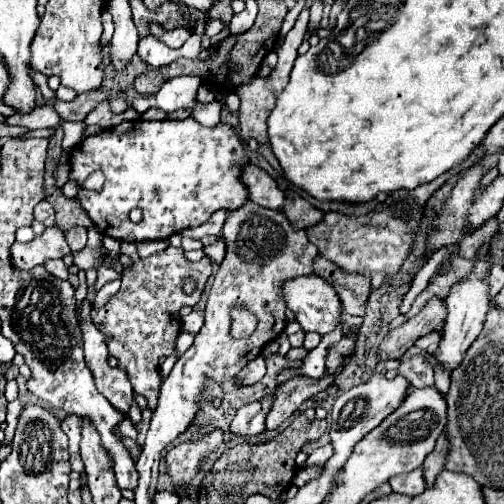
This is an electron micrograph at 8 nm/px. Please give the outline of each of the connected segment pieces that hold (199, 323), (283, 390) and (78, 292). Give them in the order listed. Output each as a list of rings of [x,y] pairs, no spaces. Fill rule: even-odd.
[[[193,310],[190,314],[181,319],[181,327],[185,332],[197,334],[204,324],[204,315],[197,310]]]
[[[325,372],[321,378],[313,380],[309,376],[295,376],[283,384],[277,386],[277,400],[273,404],[273,410],[267,416],[267,430],[279,428],[293,412],[311,396],[325,390],[335,378]]]
[[[84,270],[78,272],[79,285],[75,289],[76,311],[78,310],[81,302],[87,297],[88,286],[86,282],[86,273]]]

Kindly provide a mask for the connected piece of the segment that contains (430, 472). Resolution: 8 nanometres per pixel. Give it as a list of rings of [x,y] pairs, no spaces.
[[[441,434],[439,440],[437,440],[437,444],[435,444],[435,450],[425,458],[425,464],[423,464],[423,472],[425,472],[425,482],[427,482],[427,486],[433,486],[435,476],[445,468],[443,462],[445,462],[447,450],[449,450],[447,438],[445,438],[445,434]]]

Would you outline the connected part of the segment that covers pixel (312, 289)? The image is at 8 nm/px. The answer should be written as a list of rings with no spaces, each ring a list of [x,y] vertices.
[[[315,274],[285,280],[281,296],[305,332],[331,332],[341,316],[341,302],[333,286]]]

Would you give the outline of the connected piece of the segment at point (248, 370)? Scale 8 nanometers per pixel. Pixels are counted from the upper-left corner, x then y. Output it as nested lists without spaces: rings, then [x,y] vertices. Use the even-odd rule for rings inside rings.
[[[257,356],[257,360],[251,360],[239,374],[237,374],[245,384],[255,384],[265,376],[265,358]]]

